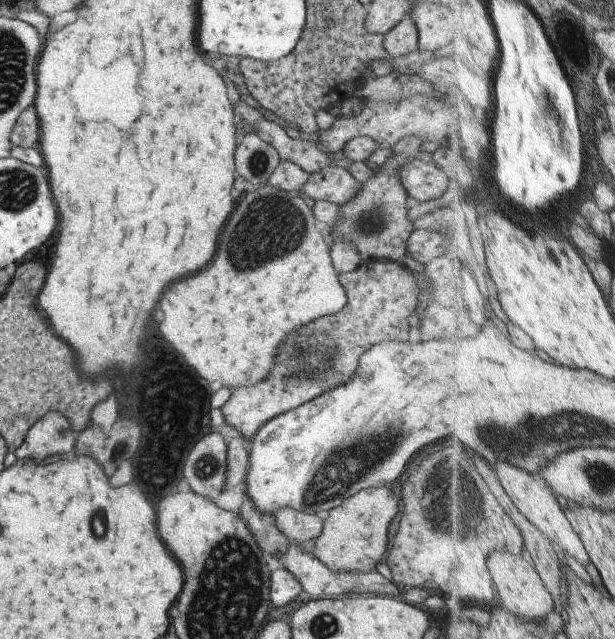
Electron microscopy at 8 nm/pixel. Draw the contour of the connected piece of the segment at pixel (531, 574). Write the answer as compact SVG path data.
M503 548L495 550L495 555L490 559L489 569L499 590L503 607L520 617L521 620L542 622L557 609L553 601L554 593L545 587L542 573L537 571L535 565L529 563L525 557L515 555Z

